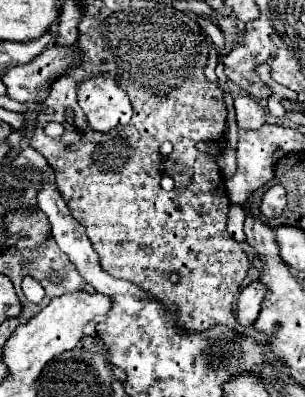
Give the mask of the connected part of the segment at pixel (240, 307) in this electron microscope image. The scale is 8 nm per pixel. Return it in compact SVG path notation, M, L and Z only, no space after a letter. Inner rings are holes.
M252 281L246 289L242 289L236 305L236 319L242 327L252 325L256 321L262 299L264 299L264 285L260 281Z

